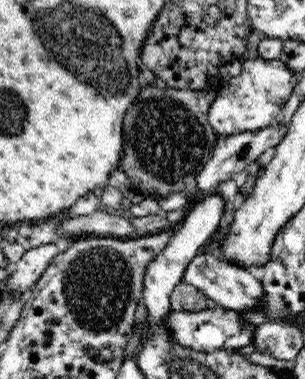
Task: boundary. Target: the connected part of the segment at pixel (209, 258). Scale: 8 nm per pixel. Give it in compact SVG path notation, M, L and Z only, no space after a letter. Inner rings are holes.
M213 252L197 254L193 262L187 266L183 281L187 284L197 287L207 298L214 300L219 307L225 307L236 310L237 312L257 312L263 303L263 285L261 281L255 279L246 269L237 267L228 261L222 262Z

